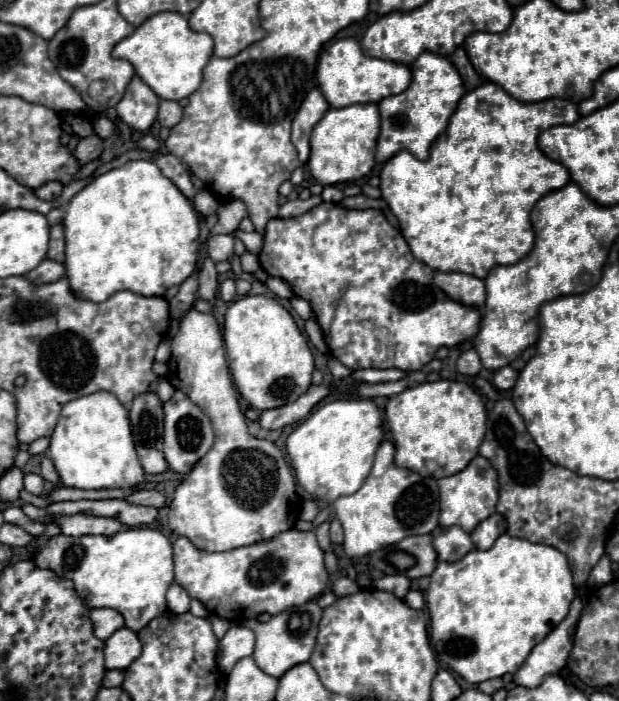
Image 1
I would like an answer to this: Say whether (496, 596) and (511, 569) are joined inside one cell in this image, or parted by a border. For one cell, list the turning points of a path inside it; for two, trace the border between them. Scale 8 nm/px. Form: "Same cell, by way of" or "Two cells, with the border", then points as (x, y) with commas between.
Same cell, by way of (507, 583)

